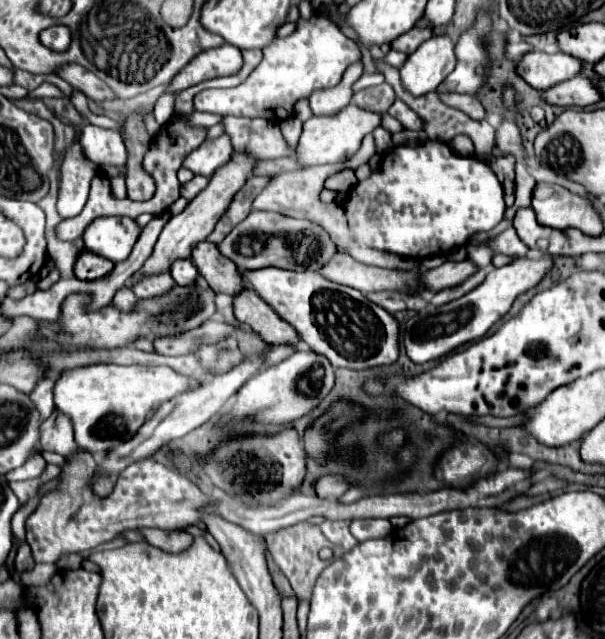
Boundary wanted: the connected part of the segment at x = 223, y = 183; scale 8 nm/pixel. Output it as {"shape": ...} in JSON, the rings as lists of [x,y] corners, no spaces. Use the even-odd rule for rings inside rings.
{"shape":[[[234,153],[234,157],[222,165],[222,169],[218,169],[212,177],[212,181],[208,183],[208,187],[204,191],[200,191],[190,203],[188,207],[176,215],[176,217],[170,217],[170,221],[164,225],[156,245],[154,245],[154,251],[152,255],[146,259],[146,263],[142,265],[140,271],[136,271],[128,281],[126,281],[126,289],[132,289],[140,279],[144,277],[150,277],[150,275],[158,275],[158,273],[170,273],[170,267],[172,267],[172,261],[178,261],[178,259],[190,259],[192,257],[192,249],[194,245],[198,245],[200,241],[204,241],[208,237],[208,233],[212,233],[216,221],[222,217],[224,209],[230,205],[232,197],[236,195],[236,191],[244,185],[244,181],[248,179],[248,175],[252,173],[254,169],[254,161],[242,153]]]}

